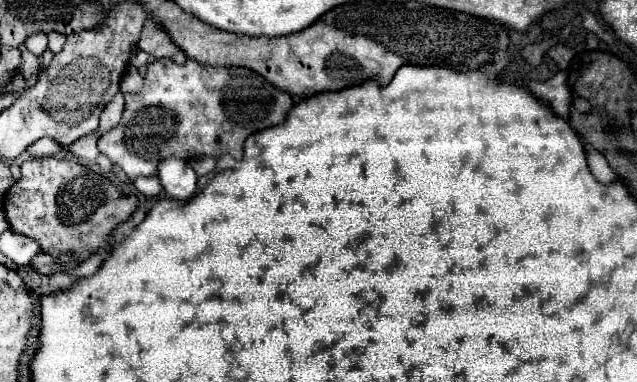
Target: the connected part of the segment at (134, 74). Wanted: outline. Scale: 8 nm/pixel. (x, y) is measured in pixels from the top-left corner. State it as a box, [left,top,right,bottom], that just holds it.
[120,66,144,94]

